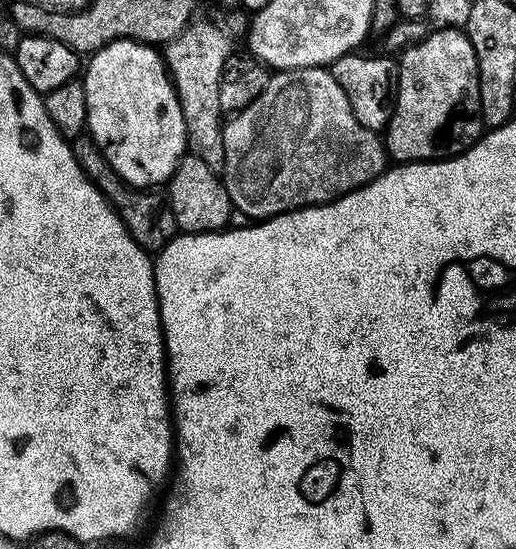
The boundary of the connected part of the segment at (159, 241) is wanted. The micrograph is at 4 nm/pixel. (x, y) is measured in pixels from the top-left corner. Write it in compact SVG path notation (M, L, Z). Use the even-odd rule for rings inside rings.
M82 133L76 136L72 140L71 146L75 153L75 161L79 161L89 182L95 184L105 194L107 202L116 209L118 217L129 231L129 236L144 251L150 253L162 251L179 231L168 202L162 196L160 199L152 190L132 187L130 183L121 180L119 173L115 173L115 169L111 169L105 154L97 148L97 142L89 138L88 134Z

